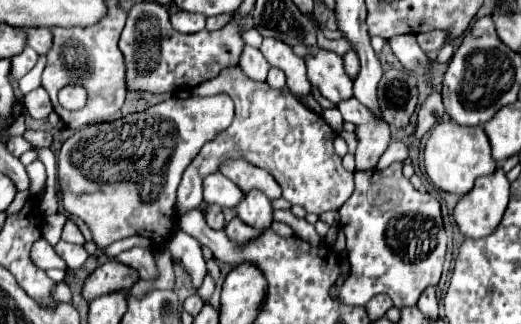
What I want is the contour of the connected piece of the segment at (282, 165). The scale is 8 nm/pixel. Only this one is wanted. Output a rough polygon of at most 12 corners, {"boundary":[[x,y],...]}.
{"boundary":[[240,66],[192,90],[230,94],[234,122],[186,168],[178,214],[228,156],[322,214],[354,192],[336,132]]}

